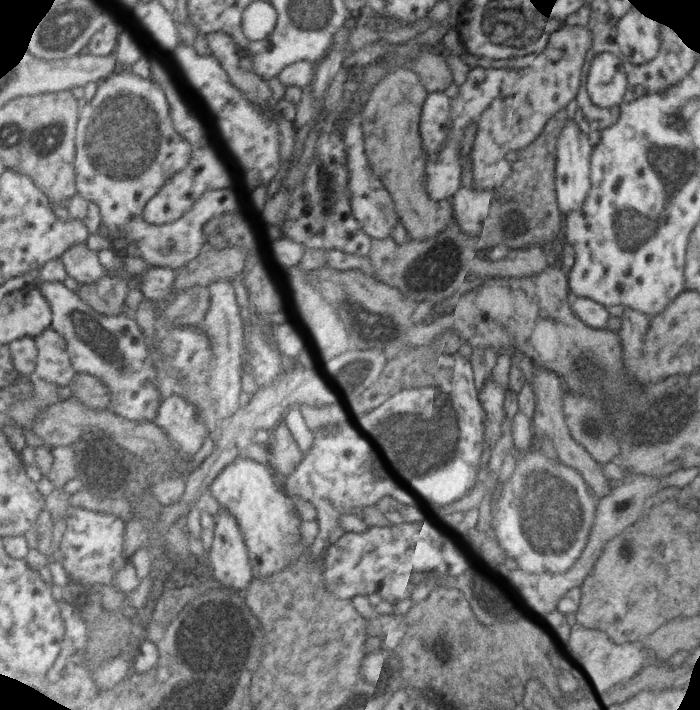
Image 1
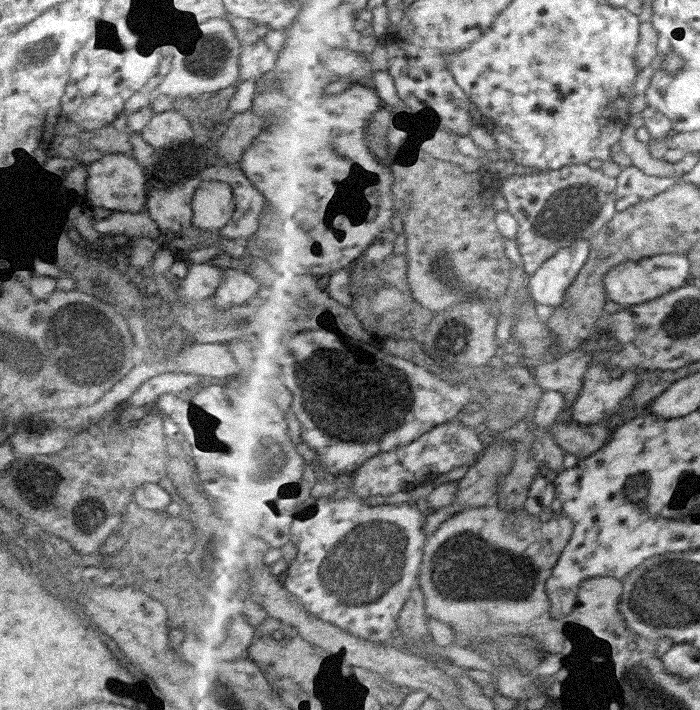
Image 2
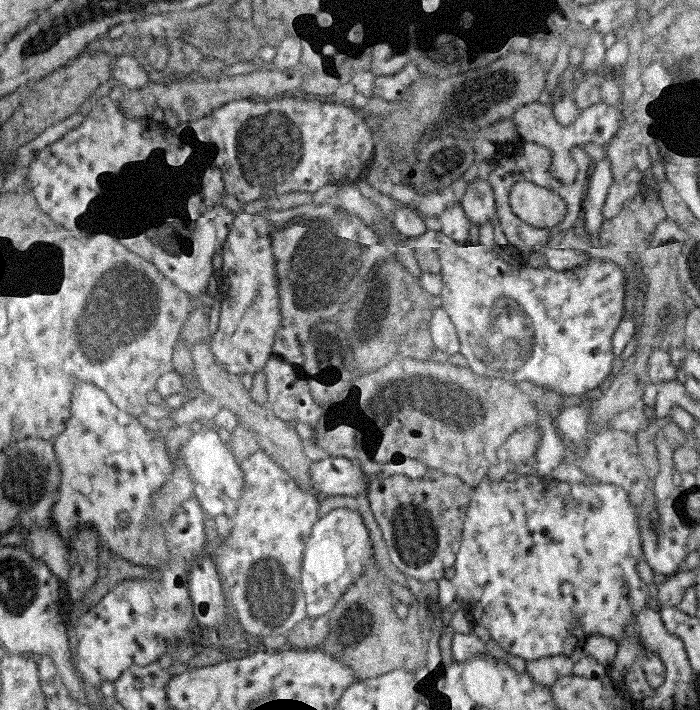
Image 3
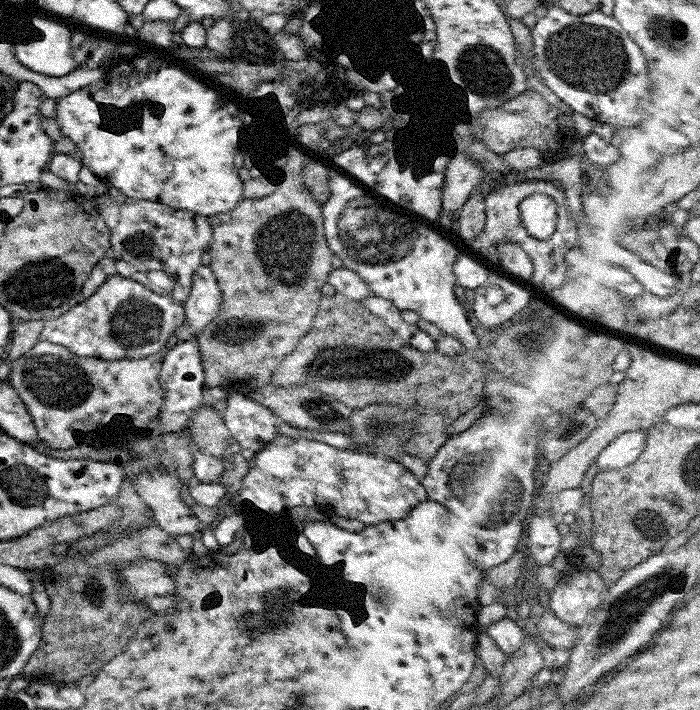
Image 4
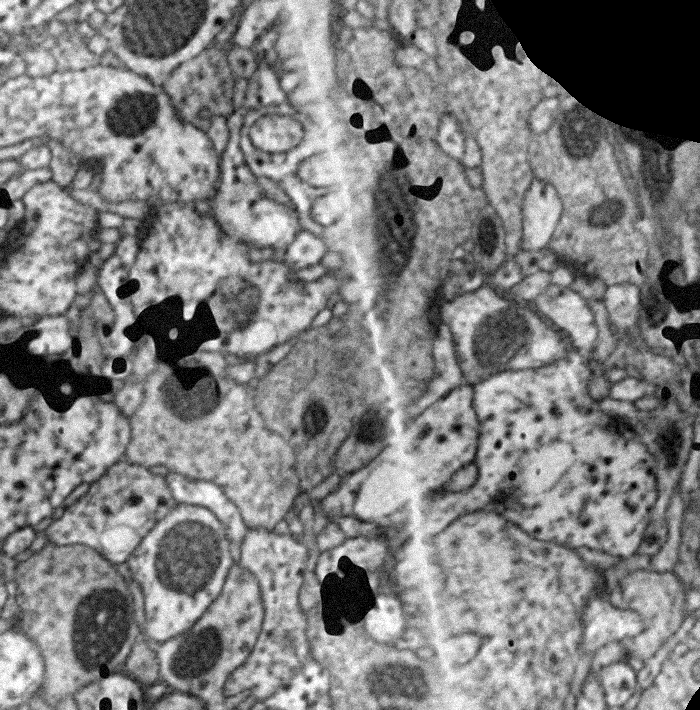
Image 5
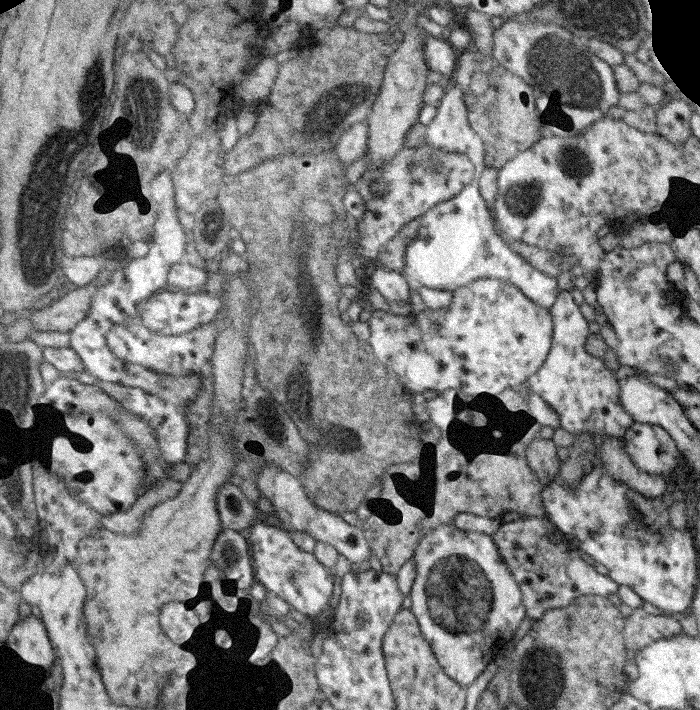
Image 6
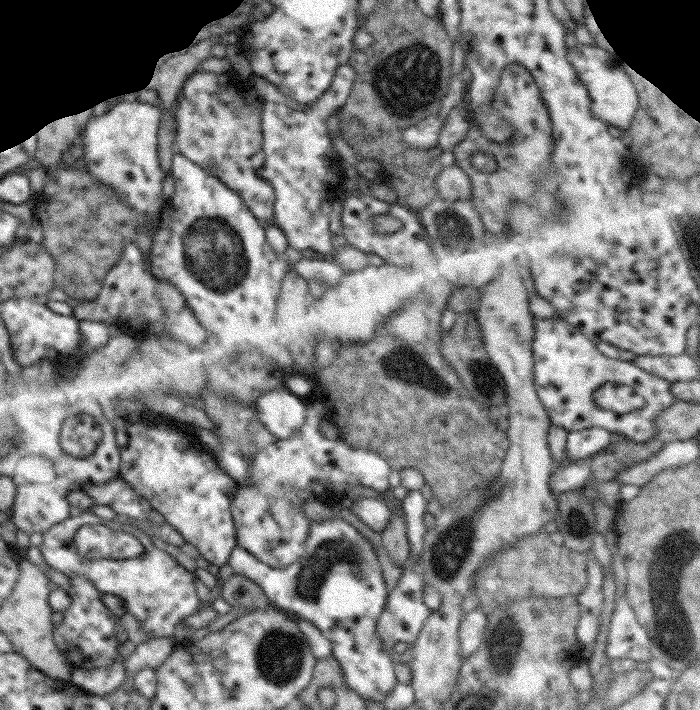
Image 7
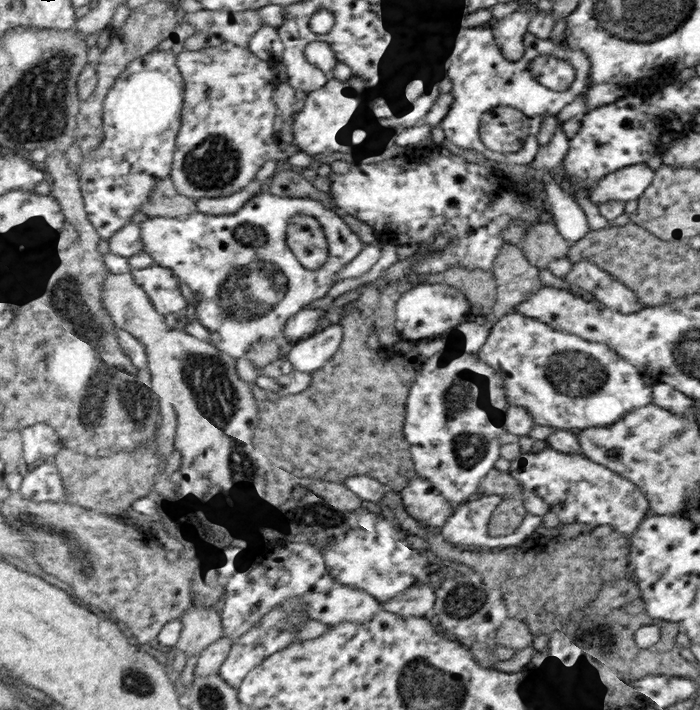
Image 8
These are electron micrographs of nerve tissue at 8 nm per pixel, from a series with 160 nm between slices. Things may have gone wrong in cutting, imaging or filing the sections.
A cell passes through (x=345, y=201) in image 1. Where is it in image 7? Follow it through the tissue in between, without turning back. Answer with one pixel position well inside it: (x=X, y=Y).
(x=129, y=300)

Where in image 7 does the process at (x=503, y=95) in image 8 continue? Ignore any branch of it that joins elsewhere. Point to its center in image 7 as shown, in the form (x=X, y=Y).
(x=43, y=473)

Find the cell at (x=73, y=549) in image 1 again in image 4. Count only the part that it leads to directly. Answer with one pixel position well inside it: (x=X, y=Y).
(x=537, y=213)

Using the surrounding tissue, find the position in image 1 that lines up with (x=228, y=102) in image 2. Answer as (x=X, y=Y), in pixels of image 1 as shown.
(x=84, y=389)

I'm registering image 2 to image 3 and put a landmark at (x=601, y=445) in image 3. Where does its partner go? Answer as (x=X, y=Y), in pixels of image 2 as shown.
(x=428, y=68)

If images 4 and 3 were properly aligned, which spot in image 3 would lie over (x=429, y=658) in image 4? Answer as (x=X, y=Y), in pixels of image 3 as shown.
(x=97, y=152)

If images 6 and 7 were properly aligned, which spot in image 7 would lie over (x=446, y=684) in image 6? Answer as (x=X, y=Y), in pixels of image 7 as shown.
(x=206, y=171)

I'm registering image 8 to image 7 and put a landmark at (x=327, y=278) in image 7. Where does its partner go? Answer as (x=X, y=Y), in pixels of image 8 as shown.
(x=482, y=451)

